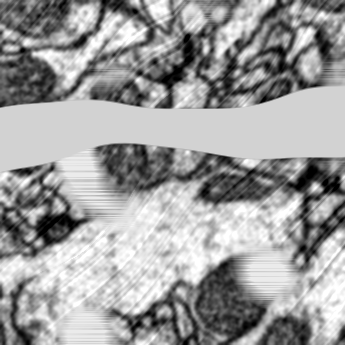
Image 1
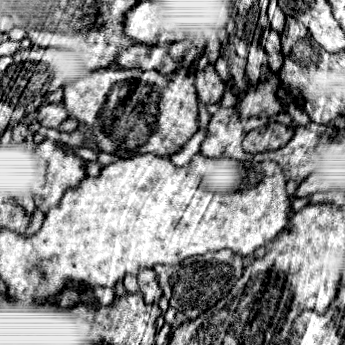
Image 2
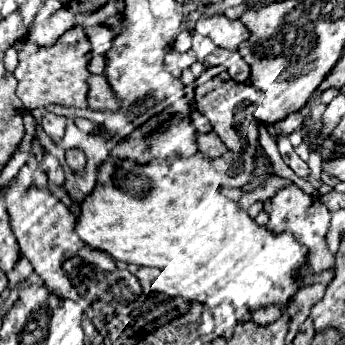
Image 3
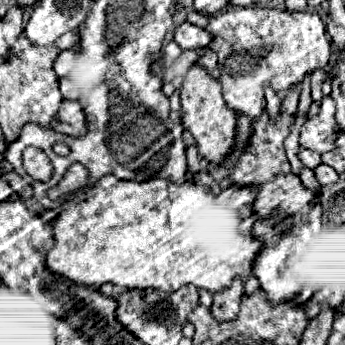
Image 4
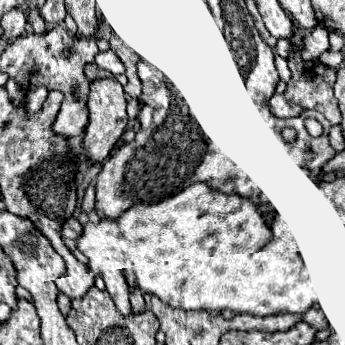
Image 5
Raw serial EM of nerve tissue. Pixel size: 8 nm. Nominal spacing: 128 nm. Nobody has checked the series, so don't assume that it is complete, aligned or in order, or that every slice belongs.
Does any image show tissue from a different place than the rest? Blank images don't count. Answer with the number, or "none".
none

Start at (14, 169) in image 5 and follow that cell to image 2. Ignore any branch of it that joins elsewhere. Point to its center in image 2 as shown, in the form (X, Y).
(149, 284)

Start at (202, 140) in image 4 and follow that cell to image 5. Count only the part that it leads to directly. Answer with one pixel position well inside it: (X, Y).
(107, 109)

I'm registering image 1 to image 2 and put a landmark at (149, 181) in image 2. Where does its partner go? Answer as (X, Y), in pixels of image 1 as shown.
(175, 198)

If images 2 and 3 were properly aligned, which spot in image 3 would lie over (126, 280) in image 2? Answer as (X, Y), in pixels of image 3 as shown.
(240, 321)

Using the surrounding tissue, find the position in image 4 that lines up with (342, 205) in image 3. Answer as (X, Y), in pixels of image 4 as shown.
(344, 194)

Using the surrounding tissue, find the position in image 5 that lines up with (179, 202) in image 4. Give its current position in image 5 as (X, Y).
(114, 225)

